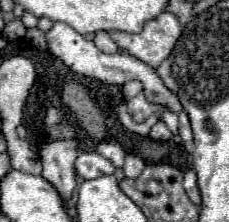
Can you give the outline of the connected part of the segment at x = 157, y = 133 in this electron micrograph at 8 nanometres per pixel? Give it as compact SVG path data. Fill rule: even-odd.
M159 121L157 125L153 125L149 137L151 137L153 141L169 141L173 135L171 135L171 131L167 129L167 125L165 125L163 121Z

